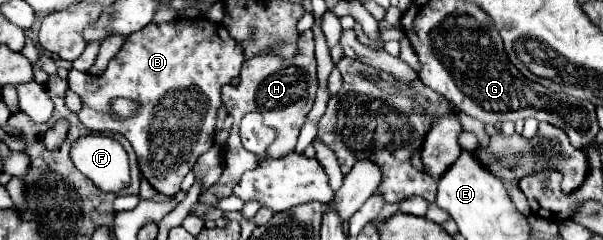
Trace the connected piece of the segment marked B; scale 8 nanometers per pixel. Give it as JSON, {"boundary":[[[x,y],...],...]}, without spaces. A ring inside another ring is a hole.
{"boundary":[[[180,16],[170,22],[149,23],[145,30],[129,36],[117,56],[109,62],[103,76],[85,74],[79,70],[69,70],[69,88],[79,94],[83,108],[77,114],[79,122],[93,132],[119,132],[123,134],[135,154],[143,178],[163,196],[173,198],[181,190],[181,180],[187,172],[193,170],[197,158],[213,146],[213,128],[217,120],[217,110],[221,106],[221,86],[229,84],[233,76],[239,76],[241,64],[245,60],[243,46],[237,40],[231,40],[229,32],[219,24],[211,23],[203,17],[188,19]],[[115,98],[127,98],[139,104],[137,114],[131,118],[119,118],[111,110]]]}

